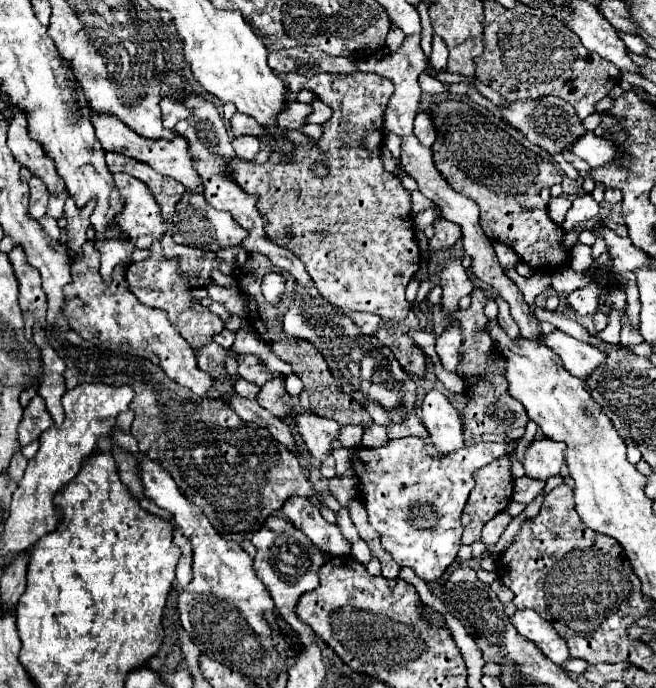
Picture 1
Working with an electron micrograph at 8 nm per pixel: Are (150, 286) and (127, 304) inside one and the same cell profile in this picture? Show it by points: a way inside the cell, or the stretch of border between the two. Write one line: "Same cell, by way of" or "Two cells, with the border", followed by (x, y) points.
Two cells, with the border (126, 268), (125, 277), (130, 292), (143, 305), (165, 310), (175, 329), (178, 329), (182, 338), (185, 338), (195, 350)

